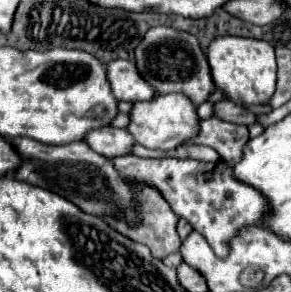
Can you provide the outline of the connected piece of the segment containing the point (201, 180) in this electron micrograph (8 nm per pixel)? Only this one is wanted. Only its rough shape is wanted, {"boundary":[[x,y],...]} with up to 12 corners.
{"boundary":[[116,156],[156,186],[218,256],[266,198],[222,162]]}

